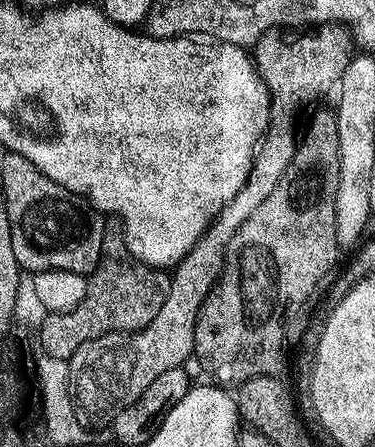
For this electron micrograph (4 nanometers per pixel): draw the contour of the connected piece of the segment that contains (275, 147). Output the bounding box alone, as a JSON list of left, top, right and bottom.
[67,22,354,428]

